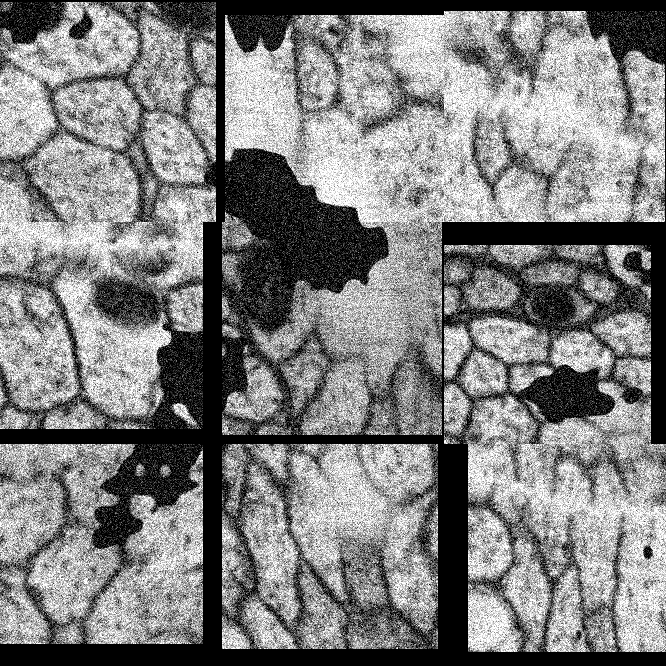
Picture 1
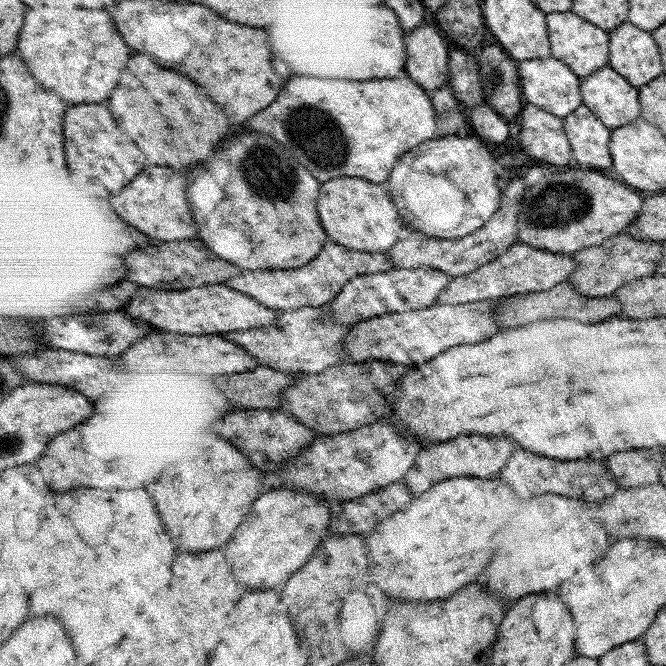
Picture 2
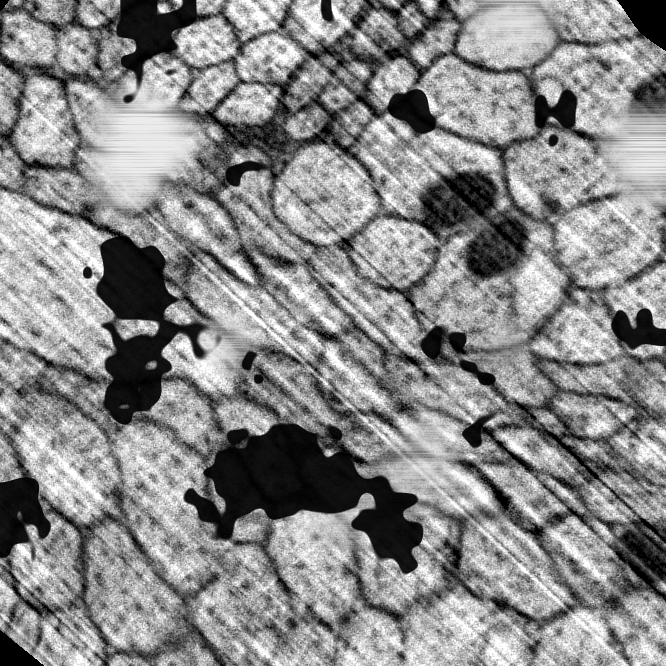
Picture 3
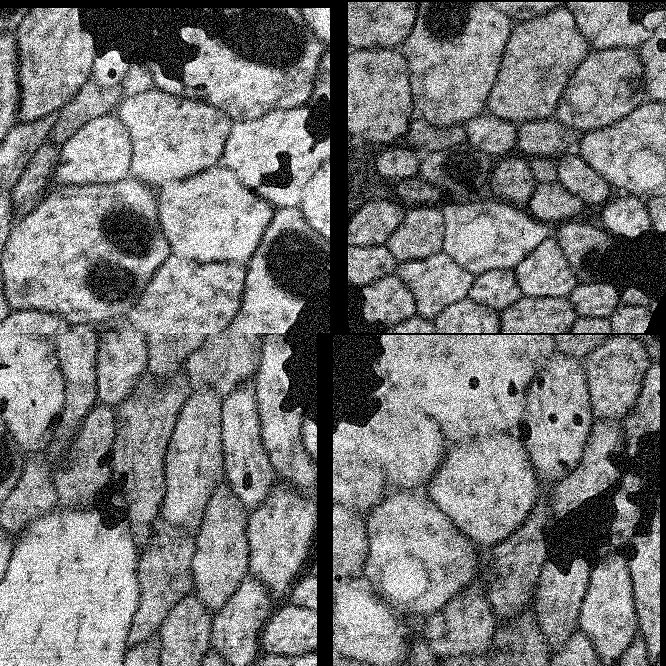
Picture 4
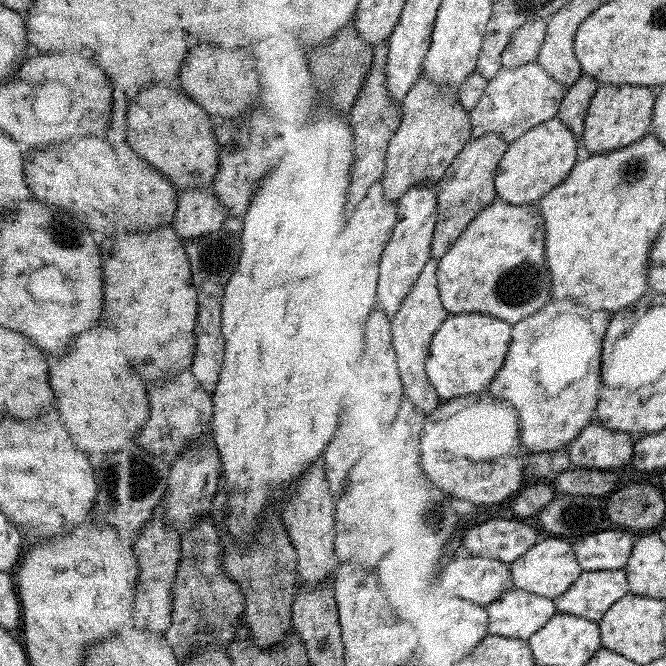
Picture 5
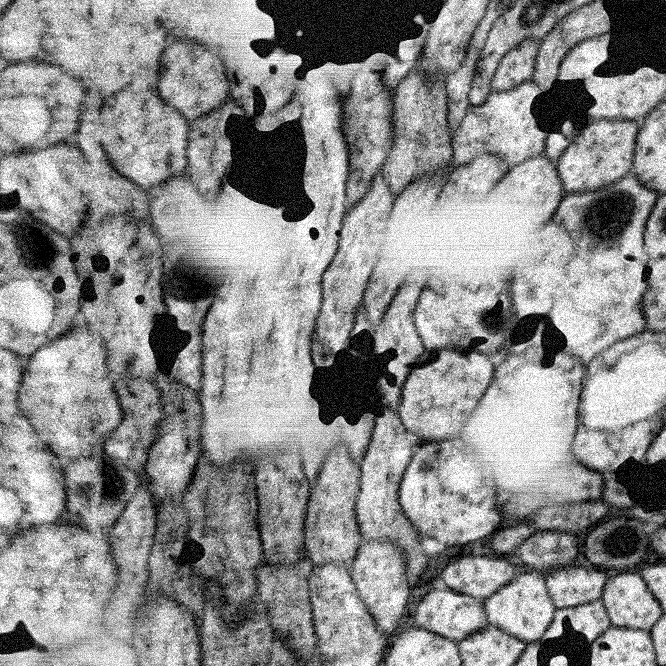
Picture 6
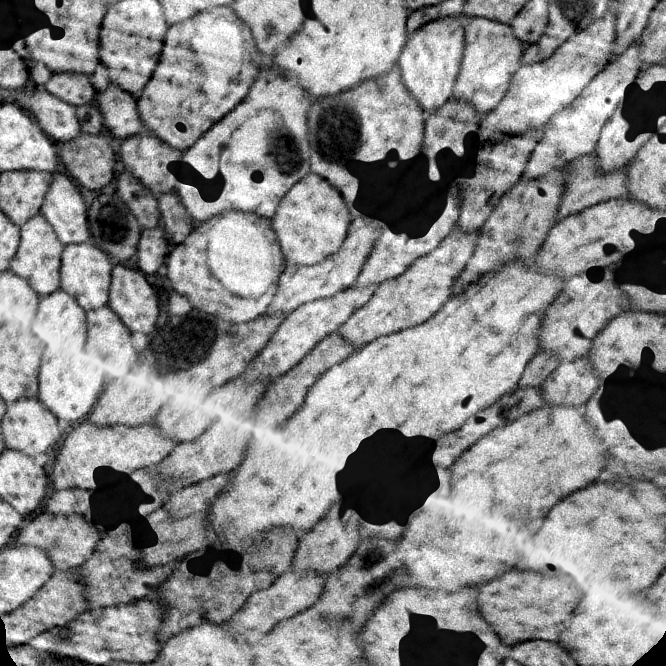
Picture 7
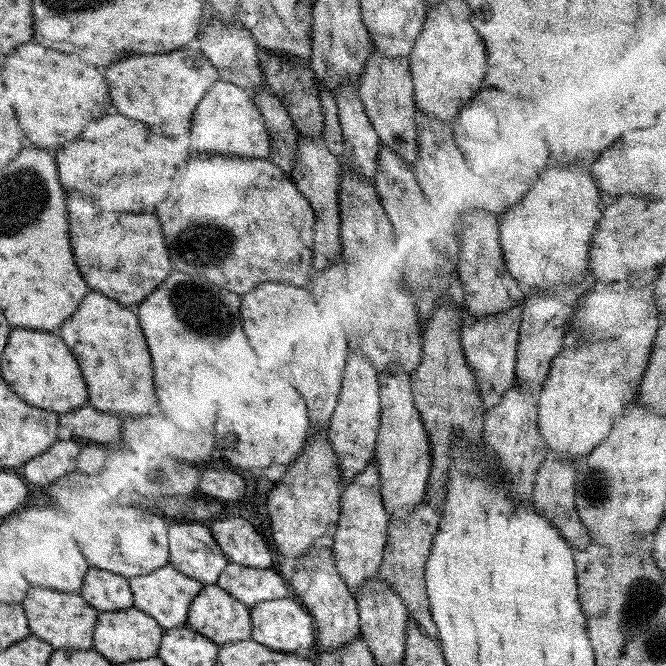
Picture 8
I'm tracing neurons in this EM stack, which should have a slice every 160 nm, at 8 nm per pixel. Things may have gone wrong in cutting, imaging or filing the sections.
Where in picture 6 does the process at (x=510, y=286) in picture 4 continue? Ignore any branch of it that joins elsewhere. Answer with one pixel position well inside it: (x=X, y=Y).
(x=631, y=604)

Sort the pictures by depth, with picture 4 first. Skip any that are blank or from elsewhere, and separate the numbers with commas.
4, 8, 3, 2, 1, 7, 5, 6

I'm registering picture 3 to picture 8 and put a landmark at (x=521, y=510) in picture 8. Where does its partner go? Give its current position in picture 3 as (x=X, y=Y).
(x=95, y=341)

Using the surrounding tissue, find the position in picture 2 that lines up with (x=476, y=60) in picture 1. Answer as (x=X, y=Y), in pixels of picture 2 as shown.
(x=356, y=457)

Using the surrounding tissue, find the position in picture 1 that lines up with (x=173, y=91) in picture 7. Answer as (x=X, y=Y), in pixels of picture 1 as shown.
(x=25, y=367)

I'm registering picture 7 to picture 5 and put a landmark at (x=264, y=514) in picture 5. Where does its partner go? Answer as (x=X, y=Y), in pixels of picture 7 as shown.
(x=286, y=461)

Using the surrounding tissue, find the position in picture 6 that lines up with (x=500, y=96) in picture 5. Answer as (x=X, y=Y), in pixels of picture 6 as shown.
(x=479, y=134)

